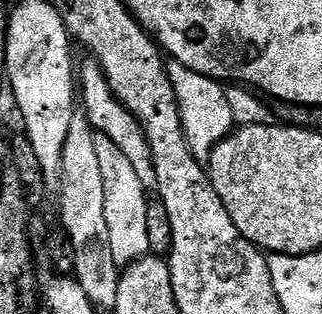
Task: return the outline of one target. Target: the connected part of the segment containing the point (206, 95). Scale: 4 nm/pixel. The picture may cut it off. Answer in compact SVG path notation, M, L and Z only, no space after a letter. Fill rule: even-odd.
M173 61L168 66L168 79L176 89L176 104L180 107L184 135L188 137L188 147L191 148L195 158L207 160L212 155L212 149L232 133L234 129L232 110L236 113L237 123L240 126L275 125L276 118L273 112L256 97L250 95L253 93L242 91L248 93L245 95L242 92L236 92L228 103L228 98L224 95L225 87L221 83L186 68L181 62Z

